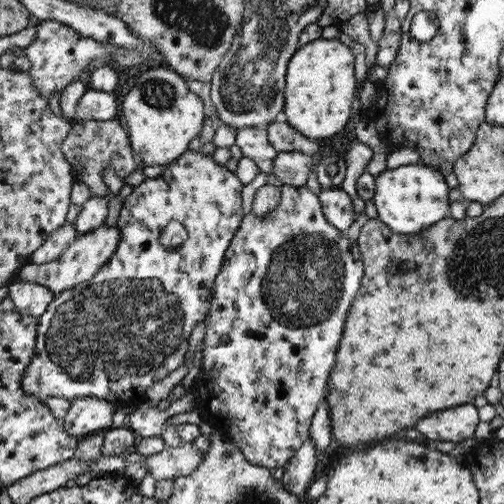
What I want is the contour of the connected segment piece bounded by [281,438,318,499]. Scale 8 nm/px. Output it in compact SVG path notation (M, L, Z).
M307 438L293 459L290 459L284 466L281 483L301 499L306 499L307 489L315 479L316 455L318 455L318 451L312 444L311 438Z

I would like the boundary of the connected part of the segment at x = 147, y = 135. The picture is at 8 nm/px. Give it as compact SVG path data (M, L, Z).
M159 66L156 70L152 67L142 76L136 80L136 83L134 84L133 88L125 95L121 96L122 98L122 118L121 120L124 123L124 126L126 127L127 135L129 136L129 143L131 144L132 150L135 152L135 154L138 154L141 158L141 162L143 166L150 167L150 166L160 166L162 164L169 165L173 161L175 161L178 158L181 158L182 155L185 154L186 151L188 151L188 144L194 140L197 136L201 134L201 131L204 130L204 127L206 126L205 122L205 107L204 107L204 101L197 95L197 93L194 93L188 85L188 79L183 78L179 73L172 70L171 68L167 66Z

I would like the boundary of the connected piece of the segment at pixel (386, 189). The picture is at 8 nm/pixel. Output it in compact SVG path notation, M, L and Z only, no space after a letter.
M408 163L387 169L375 177L373 201L378 211L378 219L402 235L414 235L442 221L442 218L447 218L450 206L444 176L428 165L420 166L420 163Z

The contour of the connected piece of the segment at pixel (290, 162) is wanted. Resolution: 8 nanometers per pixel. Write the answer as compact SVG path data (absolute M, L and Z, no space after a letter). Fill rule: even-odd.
M281 152L273 160L272 175L278 177L284 185L306 187L312 163L310 155L301 152Z

